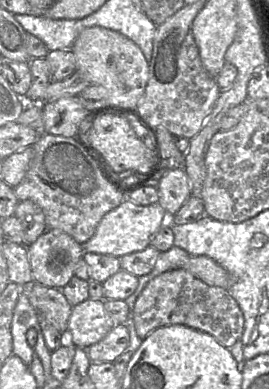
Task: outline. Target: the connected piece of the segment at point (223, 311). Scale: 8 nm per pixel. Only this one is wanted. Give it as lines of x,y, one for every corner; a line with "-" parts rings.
183,268
164,272
146,285
135,302
133,321
142,339
160,327
181,324
210,334
227,349
241,340
245,323
243,312
227,289
210,286

